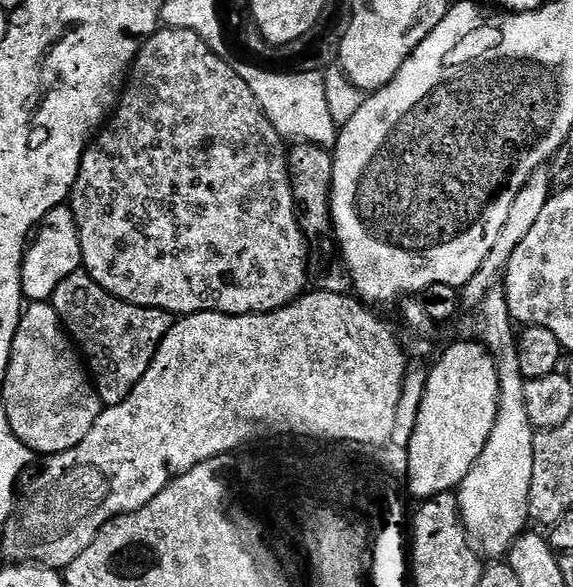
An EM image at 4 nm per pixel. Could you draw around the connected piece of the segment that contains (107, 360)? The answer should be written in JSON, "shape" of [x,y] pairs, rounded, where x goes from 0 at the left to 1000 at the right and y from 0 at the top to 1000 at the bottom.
{"shape":[[[140,458],[98,491],[91,509],[94,530],[110,557],[133,584],[180,693],[218,681],[258,634],[276,588],[293,572],[307,547],[305,537],[264,521],[239,521],[195,504],[161,470]]]}

